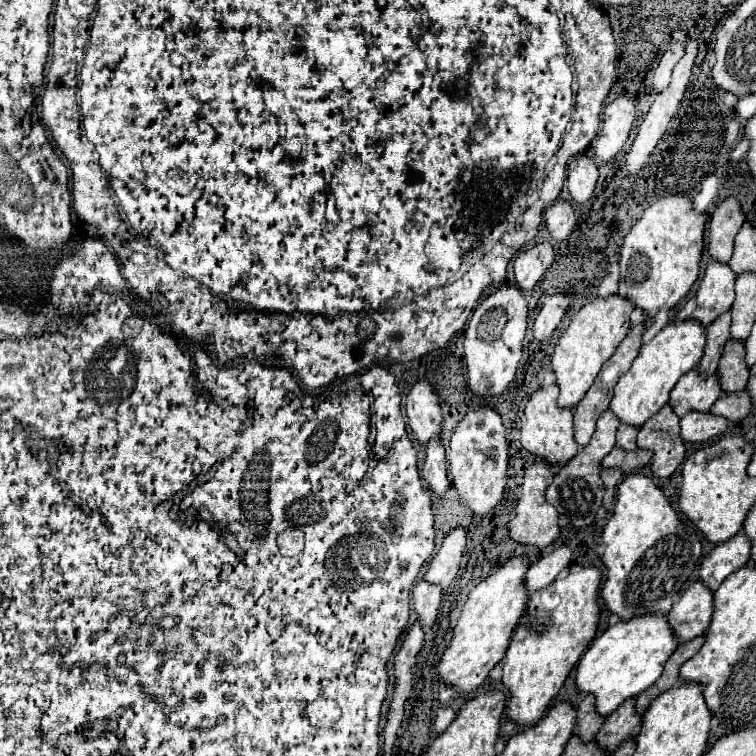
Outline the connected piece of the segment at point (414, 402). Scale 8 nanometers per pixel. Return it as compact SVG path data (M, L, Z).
M417 380L411 386L405 402L405 412L413 436L419 440L419 444L427 444L431 436L437 436L441 432L443 416L441 416L439 398L427 380Z

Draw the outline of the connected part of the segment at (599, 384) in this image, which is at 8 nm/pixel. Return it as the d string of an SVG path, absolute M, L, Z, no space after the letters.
M637 324L637 326L633 326L633 328L629 330L627 338L619 344L619 348L617 348L617 352L613 354L613 358L603 366L603 370L601 370L599 376L595 378L595 384L589 388L587 396L583 398L583 402L575 408L573 424L575 424L575 442L577 442L579 446L587 446L587 444L589 444L589 440L591 440L591 436L593 436L593 432L595 432L595 420L607 410L607 404L611 402L611 392L613 392L617 380L627 372L627 368L631 366L631 362L635 360L639 348L641 348L641 336L643 336L643 324Z

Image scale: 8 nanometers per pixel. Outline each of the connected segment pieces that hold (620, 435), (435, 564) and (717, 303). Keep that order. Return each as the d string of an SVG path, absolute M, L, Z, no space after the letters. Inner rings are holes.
M619 424L619 430L617 430L617 448L621 450L635 450L637 444L635 444L635 436L637 436L637 428L627 428L625 424Z
M455 528L445 536L439 552L429 562L429 568L425 574L427 582L447 588L459 570L463 550L465 550L465 530Z
M715 264L707 266L705 276L699 282L695 300L697 310L693 312L691 320L697 320L703 326L709 326L715 318L719 318L723 312L731 308L731 300L735 298L735 272L727 264Z

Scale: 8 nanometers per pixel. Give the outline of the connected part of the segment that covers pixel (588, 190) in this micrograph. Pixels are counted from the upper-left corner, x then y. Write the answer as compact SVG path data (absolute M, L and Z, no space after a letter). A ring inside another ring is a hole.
M579 154L567 166L567 188L575 204L583 204L593 196L595 182L599 178L593 158Z

